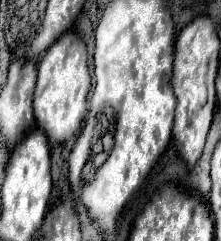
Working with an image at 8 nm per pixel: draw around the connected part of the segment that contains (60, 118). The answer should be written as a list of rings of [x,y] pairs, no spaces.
[[[68,30],[46,50],[38,62],[38,82],[34,92],[34,118],[36,124],[44,128],[52,144],[62,144],[74,138],[86,116],[86,96],[90,92],[90,70],[88,70],[88,50],[76,30]]]

